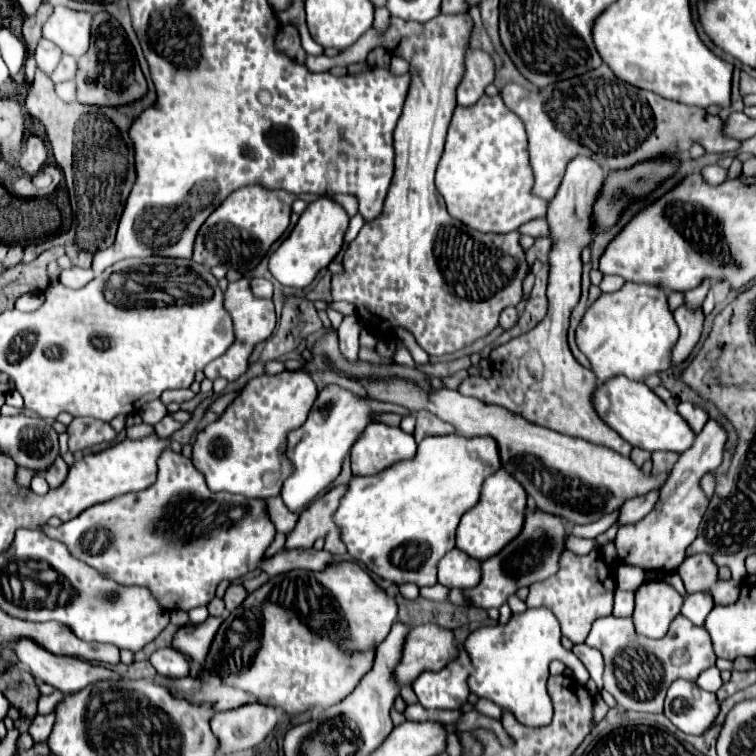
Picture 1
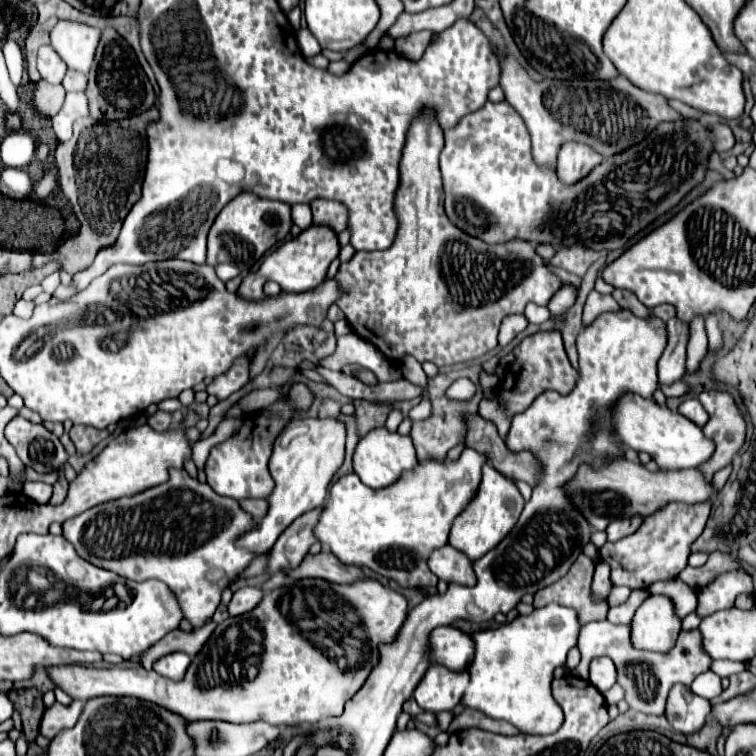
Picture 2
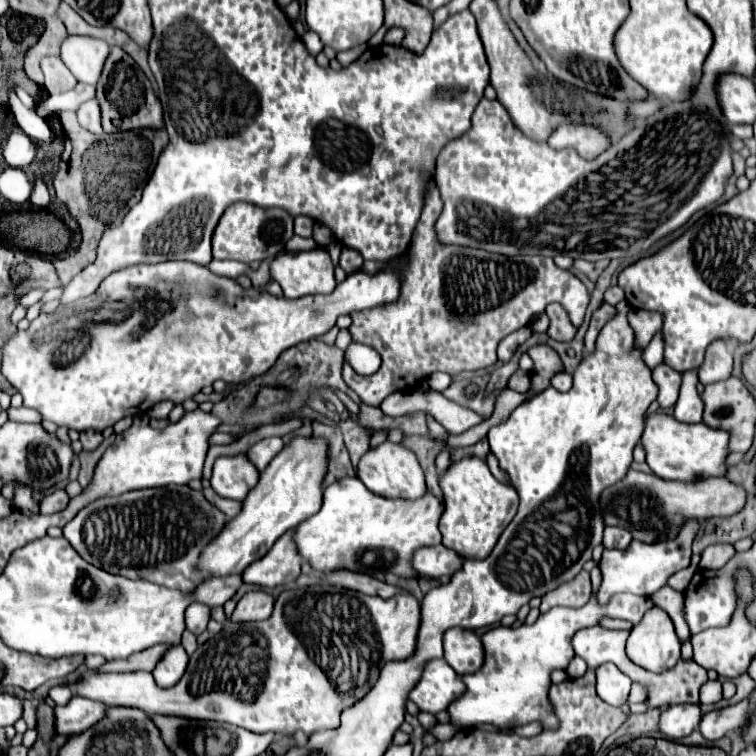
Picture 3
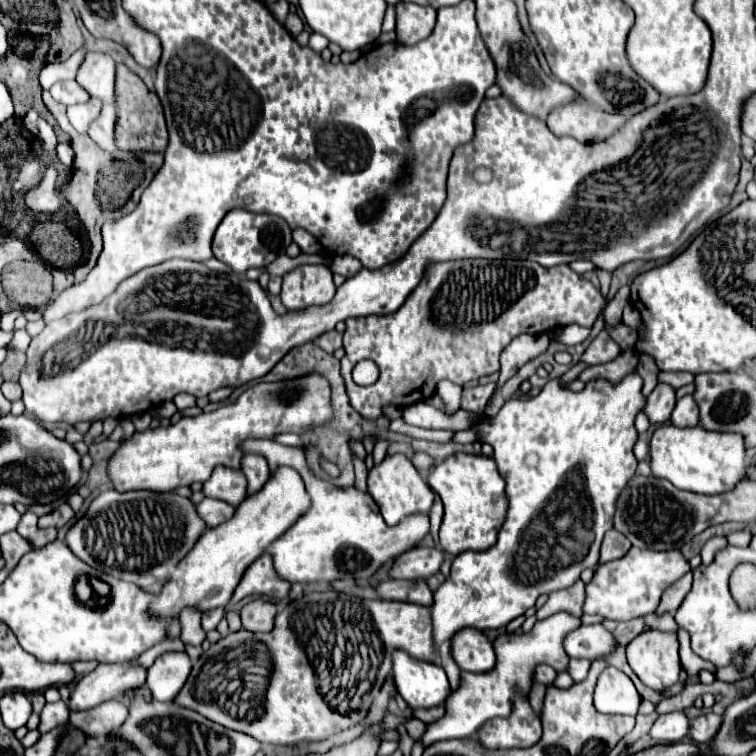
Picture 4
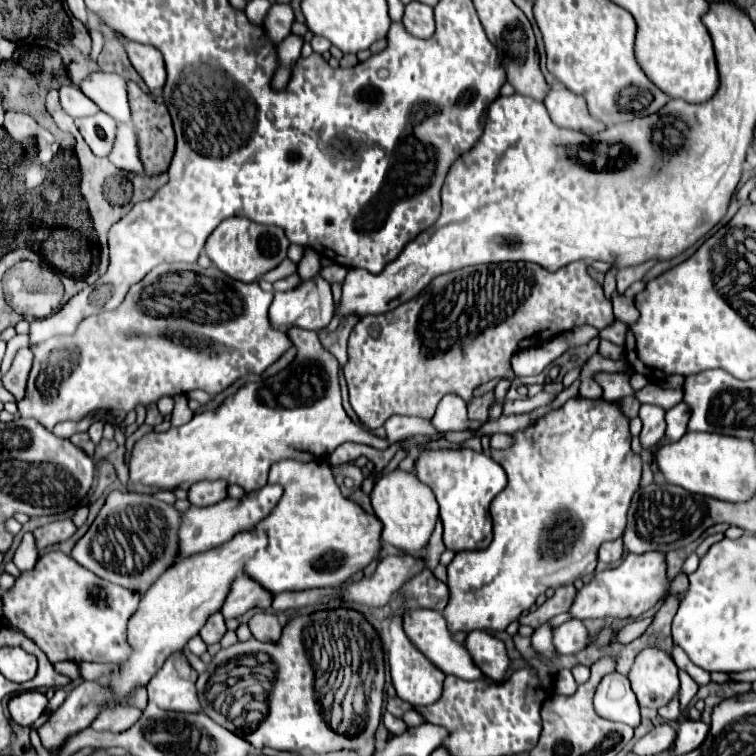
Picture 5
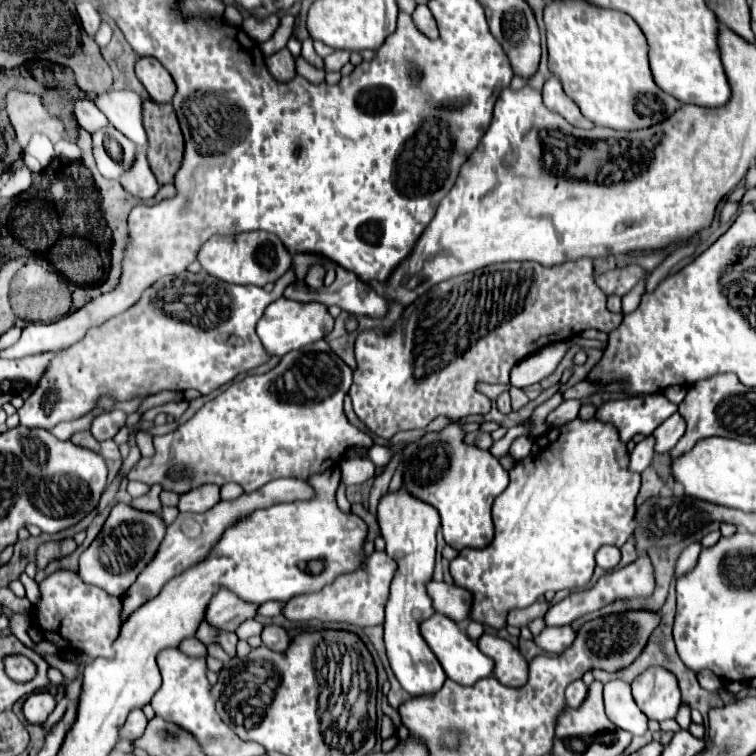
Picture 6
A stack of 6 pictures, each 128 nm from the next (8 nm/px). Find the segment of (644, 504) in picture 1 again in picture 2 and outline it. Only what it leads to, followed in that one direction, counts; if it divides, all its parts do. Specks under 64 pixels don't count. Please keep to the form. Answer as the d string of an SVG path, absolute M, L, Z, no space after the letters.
M632 516L632 520L614 520L614 522L608 524L608 528L606 528L608 540L610 540L610 542L616 542L616 540L628 536L628 534L634 534L640 524L642 524L640 516Z

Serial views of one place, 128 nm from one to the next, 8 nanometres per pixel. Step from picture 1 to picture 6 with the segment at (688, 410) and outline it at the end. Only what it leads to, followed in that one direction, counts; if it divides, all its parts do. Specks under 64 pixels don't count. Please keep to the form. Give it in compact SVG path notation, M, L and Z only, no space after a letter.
M676 412L672 414L668 420L664 420L656 430L654 430L654 436L656 436L656 452L668 452L676 446L676 442L682 438L686 430L686 422L684 418Z

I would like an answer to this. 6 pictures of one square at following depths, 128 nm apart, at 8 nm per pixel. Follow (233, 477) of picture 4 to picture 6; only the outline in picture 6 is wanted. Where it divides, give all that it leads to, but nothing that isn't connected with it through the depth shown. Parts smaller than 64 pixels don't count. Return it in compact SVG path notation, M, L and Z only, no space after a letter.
M202 484L200 488L182 494L178 508L180 512L206 512L218 500L220 500L220 488L216 488L214 484Z

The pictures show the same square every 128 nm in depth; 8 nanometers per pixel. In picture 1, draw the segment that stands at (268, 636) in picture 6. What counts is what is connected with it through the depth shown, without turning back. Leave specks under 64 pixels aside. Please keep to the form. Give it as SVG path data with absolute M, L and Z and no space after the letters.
M230 584L226 594L224 594L224 604L226 604L226 610L234 610L242 604L242 600L246 598L246 590L242 588L242 584Z

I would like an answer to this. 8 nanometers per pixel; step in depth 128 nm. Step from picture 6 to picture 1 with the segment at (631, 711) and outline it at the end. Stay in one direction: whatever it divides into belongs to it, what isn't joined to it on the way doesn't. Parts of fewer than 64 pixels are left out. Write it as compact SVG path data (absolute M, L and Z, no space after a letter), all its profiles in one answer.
M574 644L572 652L586 666L586 670L590 672L590 676L592 676L592 680L596 683L597 689L602 689L602 672L604 672L604 658L602 658L602 654L596 648L588 646L588 644Z

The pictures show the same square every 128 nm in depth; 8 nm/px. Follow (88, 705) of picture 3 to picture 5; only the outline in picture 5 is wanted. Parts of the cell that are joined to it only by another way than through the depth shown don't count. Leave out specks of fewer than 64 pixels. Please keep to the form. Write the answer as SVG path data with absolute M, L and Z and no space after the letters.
M134 706L124 708L104 708L92 722L94 730L108 730L108 732L124 732L140 718L140 710Z

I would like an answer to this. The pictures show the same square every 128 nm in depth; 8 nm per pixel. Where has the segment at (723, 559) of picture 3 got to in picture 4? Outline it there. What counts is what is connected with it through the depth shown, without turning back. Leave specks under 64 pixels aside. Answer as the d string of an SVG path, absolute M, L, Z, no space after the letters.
M714 536L714 538L710 538L710 540L704 544L702 552L700 552L700 556L702 556L702 564L710 564L710 562L714 560L716 552L724 550L726 546L728 546L728 542L726 542L724 536Z

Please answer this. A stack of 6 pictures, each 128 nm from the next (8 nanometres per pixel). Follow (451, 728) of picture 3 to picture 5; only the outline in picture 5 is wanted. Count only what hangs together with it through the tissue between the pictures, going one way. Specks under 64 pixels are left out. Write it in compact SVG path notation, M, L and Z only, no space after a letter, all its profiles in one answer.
M384 714L384 724L386 724L386 728L392 732L392 734L404 734L406 730L408 730L408 726L406 726L406 722L404 720L400 720L400 718L396 718L396 716L392 716L392 714Z

